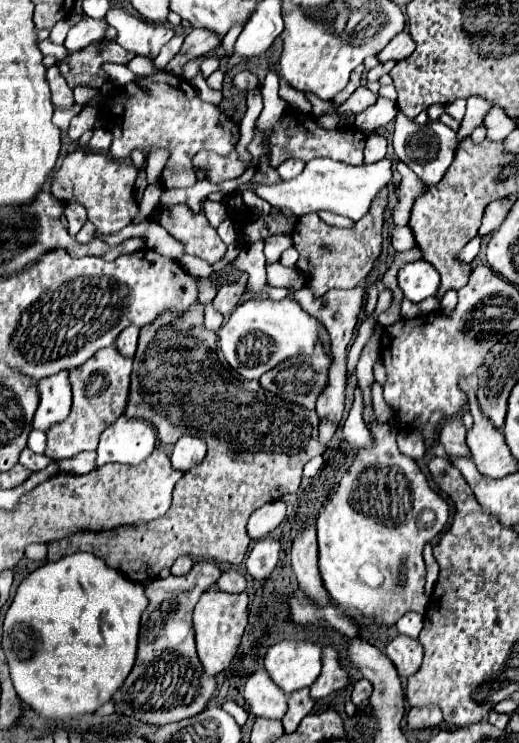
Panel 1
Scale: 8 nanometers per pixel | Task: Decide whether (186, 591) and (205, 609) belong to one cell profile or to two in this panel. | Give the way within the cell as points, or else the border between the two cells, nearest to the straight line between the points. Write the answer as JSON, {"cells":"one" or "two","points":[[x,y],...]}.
{"cells":"two","points":[[214,588],[206,591],[200,597],[198,603],[195,604],[192,623],[195,633],[196,651],[204,668],[204,673],[207,676],[216,677]]}

